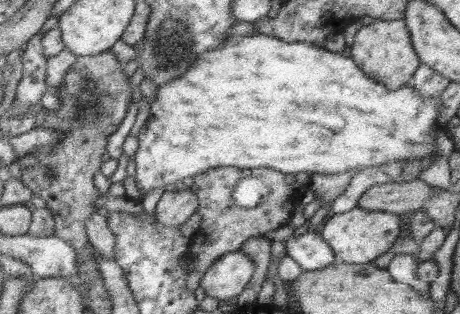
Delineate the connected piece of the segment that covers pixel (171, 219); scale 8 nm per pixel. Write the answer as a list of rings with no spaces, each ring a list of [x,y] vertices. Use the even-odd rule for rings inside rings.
[[[190,188],[164,191],[156,205],[156,215],[160,223],[168,227],[184,225],[199,210],[199,197]]]

